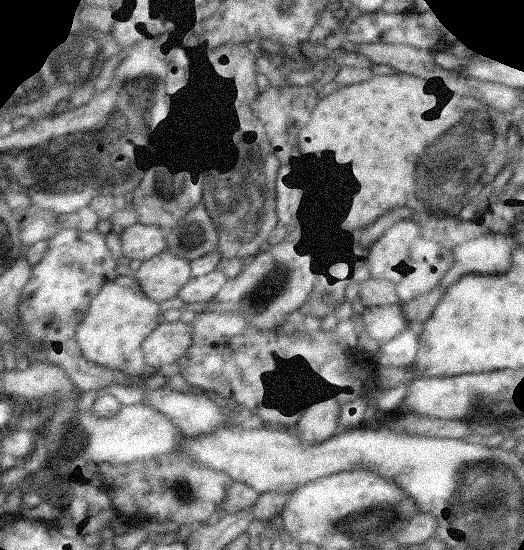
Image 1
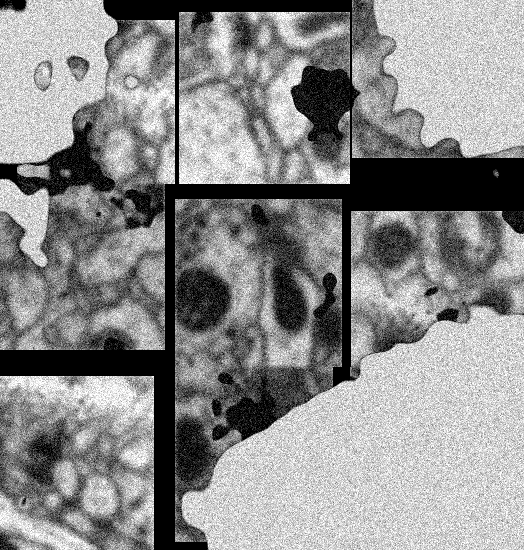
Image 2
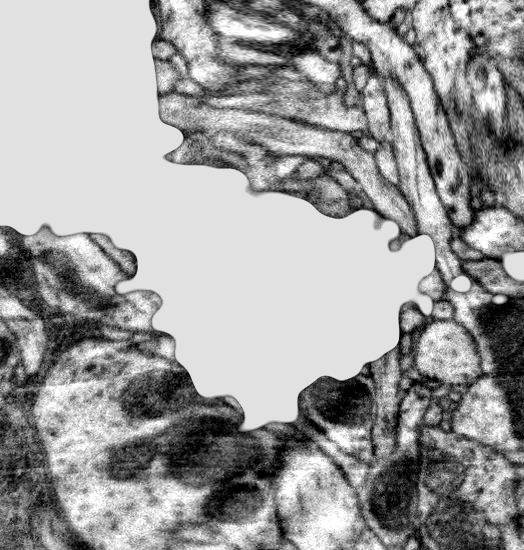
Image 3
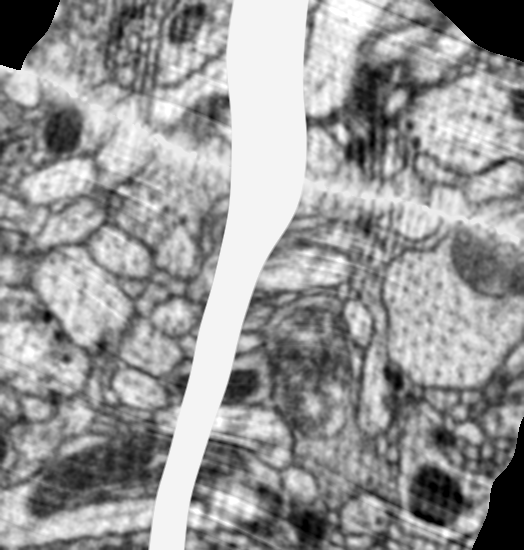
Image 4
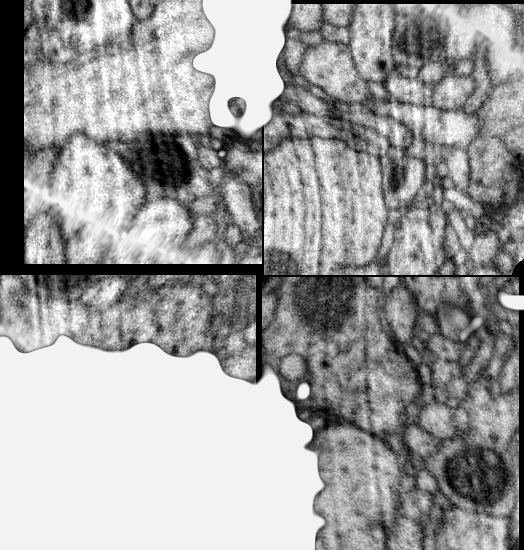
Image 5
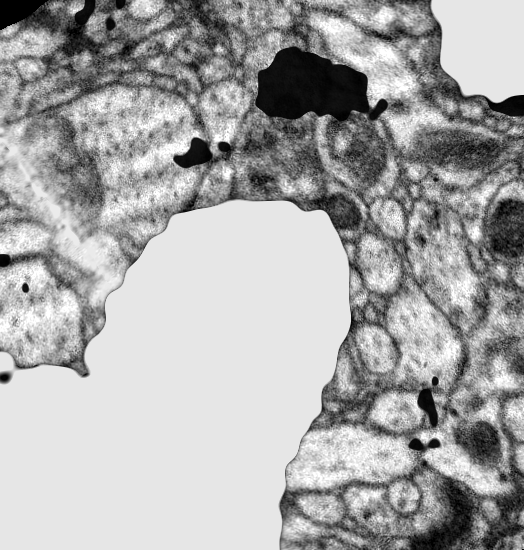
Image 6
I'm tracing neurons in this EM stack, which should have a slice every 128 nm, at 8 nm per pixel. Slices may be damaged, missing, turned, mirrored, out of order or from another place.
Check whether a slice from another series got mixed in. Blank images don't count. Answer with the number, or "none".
3

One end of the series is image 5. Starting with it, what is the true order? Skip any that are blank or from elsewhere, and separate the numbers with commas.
5, 2, 4, 1, 6

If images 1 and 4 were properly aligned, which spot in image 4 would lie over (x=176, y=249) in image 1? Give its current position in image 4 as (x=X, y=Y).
(x=168, y=371)

